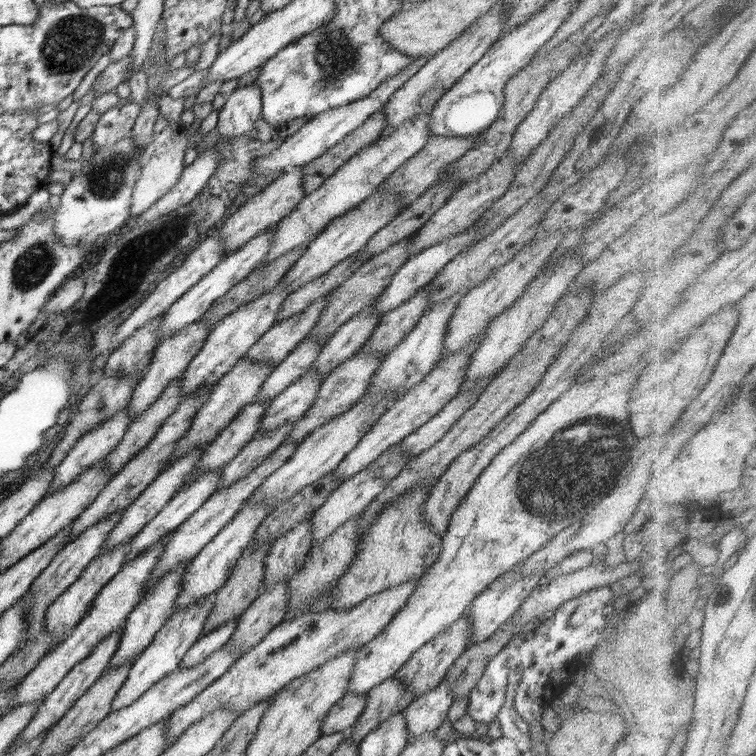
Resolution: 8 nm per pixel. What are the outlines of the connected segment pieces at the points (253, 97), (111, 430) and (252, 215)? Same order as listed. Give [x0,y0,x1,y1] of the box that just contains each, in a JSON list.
[[216,84,261,143],[47,408,132,494],[216,166,306,255]]

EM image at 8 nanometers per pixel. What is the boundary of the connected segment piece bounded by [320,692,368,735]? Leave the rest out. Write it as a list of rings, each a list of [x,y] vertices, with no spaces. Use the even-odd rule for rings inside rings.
[[[368,692],[362,694],[346,693],[326,713],[320,727],[321,734],[329,735],[350,730],[366,707],[366,693]]]

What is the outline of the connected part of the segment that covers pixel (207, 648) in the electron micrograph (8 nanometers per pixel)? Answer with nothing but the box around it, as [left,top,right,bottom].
[179,617,240,668]

